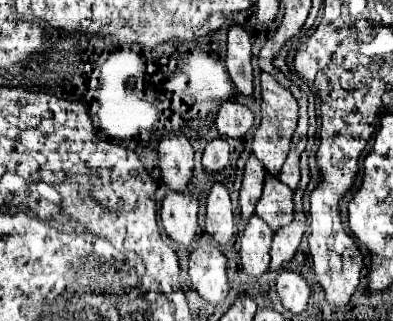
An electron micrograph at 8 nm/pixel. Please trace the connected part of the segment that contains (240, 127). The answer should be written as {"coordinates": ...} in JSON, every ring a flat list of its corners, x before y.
{"coordinates":[[224,102,216,116,216,128,220,136,242,138,254,124,254,114,240,102]]}

